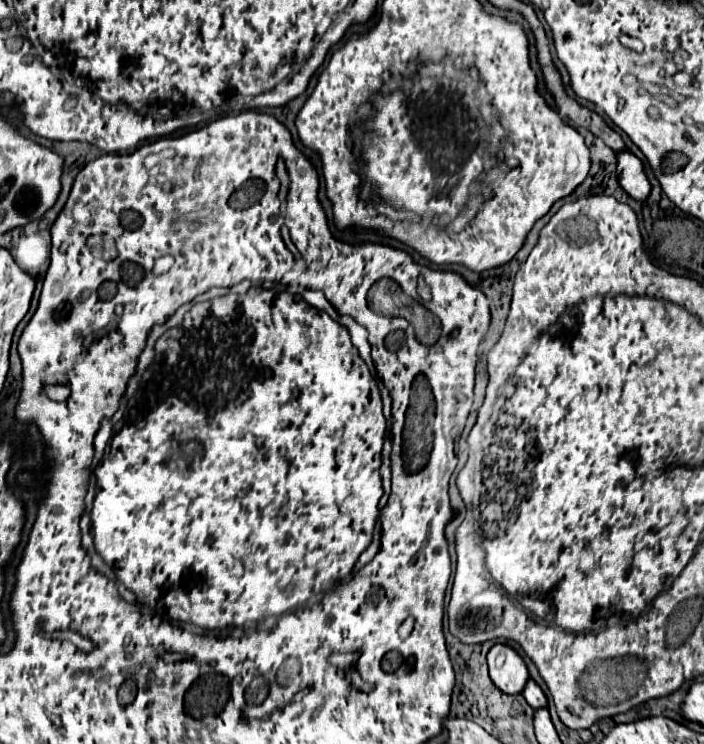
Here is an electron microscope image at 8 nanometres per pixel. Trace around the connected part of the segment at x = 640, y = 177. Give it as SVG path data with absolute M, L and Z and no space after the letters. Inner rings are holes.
M628 150L616 152L616 162L618 162L618 182L620 186L636 200L646 200L650 194L650 182L644 174L642 162Z

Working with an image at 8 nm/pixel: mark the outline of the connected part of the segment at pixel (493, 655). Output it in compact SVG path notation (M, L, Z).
M494 644L488 652L490 678L504 694L520 694L528 680L528 668L514 648Z

